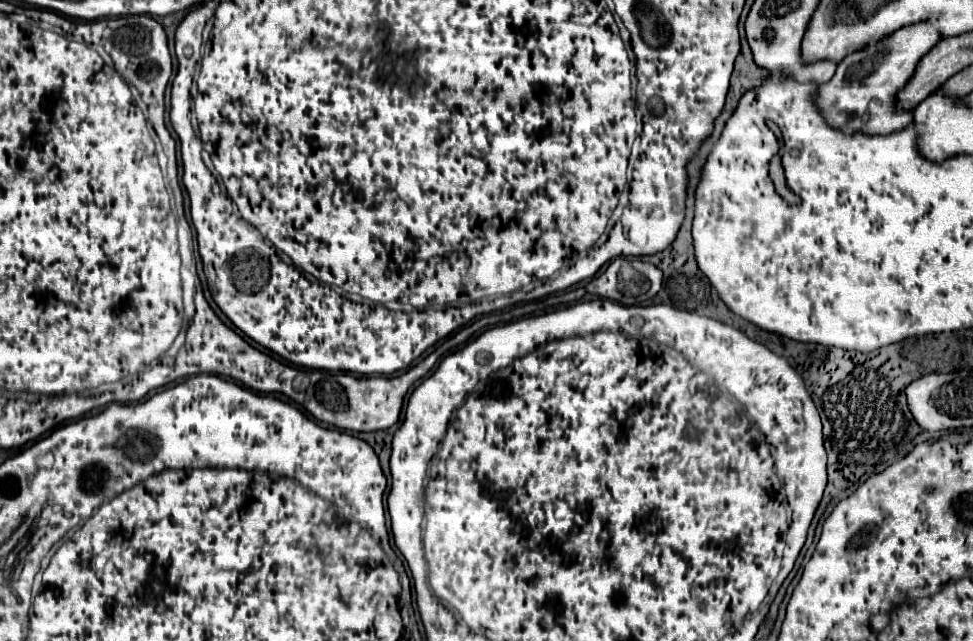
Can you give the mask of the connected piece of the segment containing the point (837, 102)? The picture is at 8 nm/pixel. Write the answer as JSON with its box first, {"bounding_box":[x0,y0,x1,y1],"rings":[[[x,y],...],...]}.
{"bounding_box":[817,23,941,133],"rings":[[[915,23],[913,27],[901,27],[877,43],[869,43],[861,51],[853,51],[837,65],[833,79],[819,89],[817,107],[833,127],[841,127],[847,133],[865,131],[865,133],[893,133],[901,127],[907,127],[913,121],[913,113],[907,113],[895,99],[913,77],[913,69],[929,53],[941,35],[933,31],[933,23]]]}

